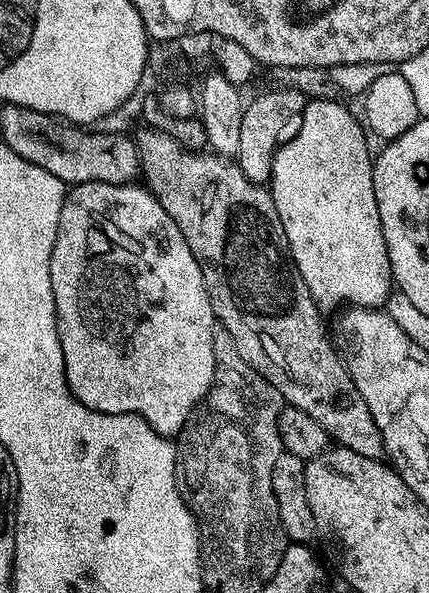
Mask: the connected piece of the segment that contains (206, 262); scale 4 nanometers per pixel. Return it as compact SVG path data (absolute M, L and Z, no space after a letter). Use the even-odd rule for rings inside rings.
M162 128L146 129L133 134L142 181L161 208L169 212L173 224L181 228L181 236L185 236L185 244L189 244L189 252L193 252L201 268L216 319L223 322L226 332L233 336L233 344L237 344L241 360L269 380L286 405L296 406L305 412L305 416L313 416L313 420L325 428L328 439L357 452L357 456L376 457L383 448L381 432L377 424L373 424L369 404L365 404L361 392L357 392L351 382L344 359L337 353L333 342L331 347L327 339L321 311L291 260L285 228L279 219L275 201L271 199L270 189L248 181L232 159L210 152L186 150Z

